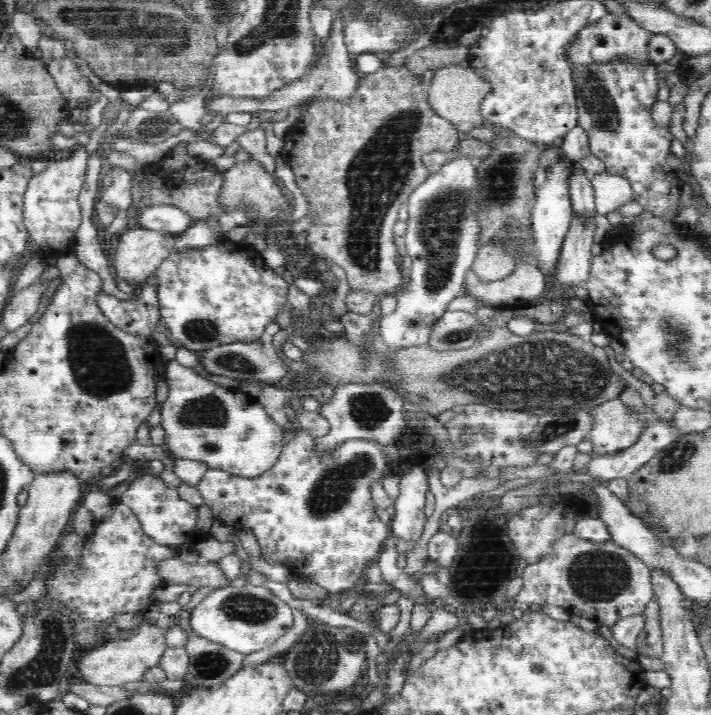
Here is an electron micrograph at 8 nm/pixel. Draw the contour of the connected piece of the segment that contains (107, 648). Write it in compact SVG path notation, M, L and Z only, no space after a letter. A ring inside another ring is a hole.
M140 625L139 629L126 639L110 639L104 646L89 650L88 654L77 656L78 677L86 685L122 687L127 682L143 681L144 674L153 667L159 667L162 653L168 648L165 630L154 625Z

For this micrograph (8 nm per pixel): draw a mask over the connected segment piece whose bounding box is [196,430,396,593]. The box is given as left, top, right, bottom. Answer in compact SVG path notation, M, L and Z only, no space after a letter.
M300 430L286 446L281 447L280 456L277 462L272 466L271 470L264 471L264 474L255 476L254 478L244 478L240 475L230 474L219 469L209 469L204 473L204 476L199 480L196 488L199 490L204 504L207 504L211 510L214 518L220 518L224 520L224 523L228 526L234 526L236 532L240 528L252 528L254 534L258 536L258 542L260 542L260 550L262 557L266 560L278 561L281 564L287 566L295 577L301 576L301 578L308 577L312 582L319 584L322 588L325 588L328 592L341 592L346 588L356 587L360 581L365 578L365 570L368 566L376 561L382 552L382 542L391 534L390 524L384 524L378 515L376 514L376 498L372 498L372 490L376 490L376 486L384 486L384 482L388 482L388 478L392 478L392 475L396 473L394 469L395 463L392 462L392 454L388 454L388 443L380 443L374 441L374 439L368 438L352 438L342 443L338 443L334 450L332 450L332 458L328 458L328 454L316 454L314 452L314 438Z

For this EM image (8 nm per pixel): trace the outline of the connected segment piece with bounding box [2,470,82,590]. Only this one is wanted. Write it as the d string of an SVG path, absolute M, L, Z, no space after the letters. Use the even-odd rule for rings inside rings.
M45 472L35 474L34 480L28 485L28 498L26 504L20 507L18 524L15 532L7 542L6 550L2 553L2 568L4 574L12 578L15 584L24 590L34 578L38 577L38 570L44 558L58 548L59 541L68 527L69 517L73 510L80 504L82 490L80 478L74 472Z

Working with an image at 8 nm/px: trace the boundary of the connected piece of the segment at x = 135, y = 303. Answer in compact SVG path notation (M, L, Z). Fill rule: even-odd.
M153 283L143 288L138 296L125 300L98 292L96 302L106 318L127 334L151 337L161 324L159 302Z

